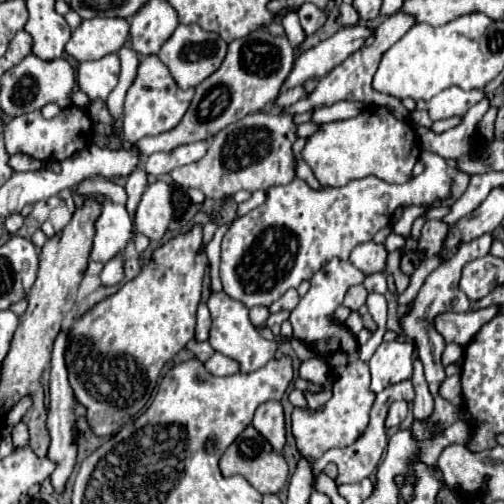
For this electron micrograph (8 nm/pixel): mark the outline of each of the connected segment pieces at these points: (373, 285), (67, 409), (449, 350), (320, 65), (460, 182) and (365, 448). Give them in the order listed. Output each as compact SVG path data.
M373 273L373 275L367 275L365 281L363 281L365 289L369 293L385 293L387 291L387 281L385 281L385 273Z
M61 333L55 339L55 347L53 347L53 359L51 359L51 403L49 403L49 417L47 417L47 429L51 435L51 447L47 457L53 459L57 463L57 469L51 475L51 483L55 487L55 491L63 491L67 477L73 471L75 465L75 457L77 457L77 445L73 445L73 427L77 425L77 417L85 413L85 407L75 407L73 405L73 391L69 387L67 381L67 369L65 369L65 333Z
M449 343L449 345L445 347L445 351L443 351L443 365L445 365L445 367L447 367L447 365L453 365L461 355L463 355L463 349L461 349L457 343Z
M353 25L343 27L333 37L321 41L317 47L305 51L291 71L291 75L285 81L285 87L297 87L303 85L307 79L313 77L325 77L331 69L341 65L349 55L359 51L363 43L373 35L375 31L365 25Z
M457 171L455 177L453 177L453 185L451 185L451 193L449 193L449 197L445 197L445 199L441 199L441 201L433 201L431 207L441 207L441 205L451 207L451 205L453 205L453 203L463 195L463 193L465 193L469 181L471 181L471 175L469 175L469 173Z
M377 399L371 409L373 413L363 435L349 447L329 449L321 459L313 463L313 473L317 475L327 463L333 461L339 467L339 475L335 479L337 485L357 483L363 477L369 477L387 447L387 435L385 435L385 411L387 409L389 405L385 403L385 399Z

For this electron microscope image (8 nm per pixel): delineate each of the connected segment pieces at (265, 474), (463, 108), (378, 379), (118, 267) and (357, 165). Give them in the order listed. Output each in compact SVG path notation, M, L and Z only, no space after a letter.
M249 425L231 445L229 449L223 453L221 461L219 461L221 473L227 475L243 475L259 493L279 493L287 481L287 473L289 467L283 459L283 455L279 455L277 451L273 451L273 447L269 445L269 441L253 427Z
M449 87L443 89L441 93L437 93L429 103L427 103L427 111L429 117L433 121L437 119L447 119L453 115L465 115L469 111L469 107L473 107L475 103L479 103L483 99L483 91L463 91L459 87Z
M409 341L381 343L369 361L371 391L379 393L393 383L411 379L411 375L413 375L413 367L411 367L413 351L415 351L415 347Z
M117 255L115 259L107 261L101 271L103 285L115 285L123 279L123 255Z
M365 107L357 117L325 123L307 139L303 161L309 163L315 177L327 187L343 187L353 179L375 175L387 183L407 183L413 165L419 159L415 131L407 121L397 121L385 107Z

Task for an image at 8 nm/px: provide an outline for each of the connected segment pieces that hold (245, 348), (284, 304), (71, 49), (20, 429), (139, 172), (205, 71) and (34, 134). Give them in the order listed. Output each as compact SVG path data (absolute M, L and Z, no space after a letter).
M213 293L211 299L207 301L207 307L211 311L213 317L213 329L209 331L209 343L215 351L237 359L241 363L241 371L249 373L266 365L271 359L270 355L274 355L271 349L271 341L261 337L257 333L257 329L251 325L249 315L247 315L247 307L243 303L237 303L235 299L229 299L229 295L225 293Z
M289 289L281 299L277 299L271 307L269 307L269 311L271 313L277 313L277 311L281 311L281 309L287 309L287 311L293 311L295 307L297 307L297 303L299 303L299 293L297 293L297 289Z
M93 17L85 19L77 29L73 29L65 53L81 61L101 59L109 53L121 49L121 43L129 39L129 23L125 19Z
M17 423L17 425L13 427L13 431L11 431L11 437L13 437L13 445L15 445L15 447L25 445L25 443L29 441L29 433L27 433L25 423Z
M135 169L129 177L127 177L127 185L125 185L125 191L129 195L129 201L127 201L127 211L129 215L133 217L135 215L135 209L137 209L137 203L143 195L147 187L147 173L143 169Z
M193 23L193 25L179 25L175 29L169 41L161 47L159 59L169 67L175 83L181 89L189 89L189 87L197 87L211 73L215 73L223 63L225 53L227 53L227 43L219 35L213 35L211 31L203 31Z
M75 105L65 107L59 115L53 119L45 119L41 111L31 111L25 115L15 117L11 123L5 125L5 147L9 155L25 153L41 161L65 161L73 153L81 151L89 143L91 137L91 125L85 115L81 115L81 109Z

